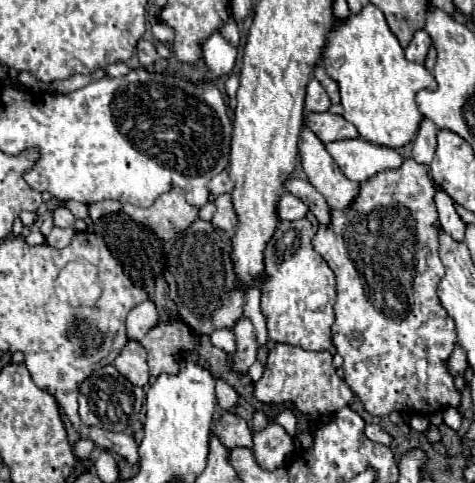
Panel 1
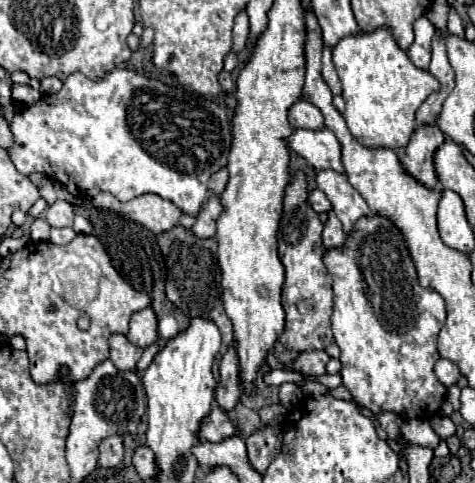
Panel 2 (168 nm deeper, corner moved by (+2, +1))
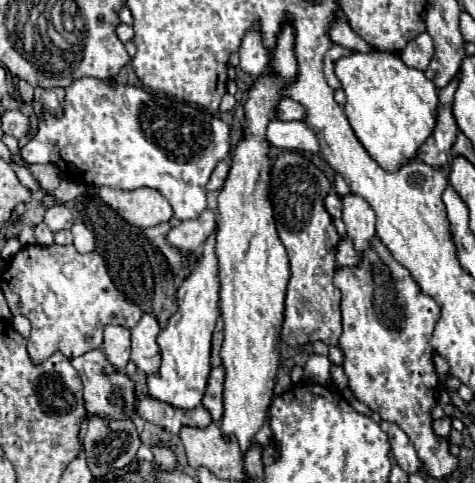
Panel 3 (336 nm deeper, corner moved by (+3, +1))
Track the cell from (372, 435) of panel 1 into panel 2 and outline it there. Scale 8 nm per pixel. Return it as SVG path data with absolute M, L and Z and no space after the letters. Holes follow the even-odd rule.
M409 419L401 427L401 437L409 443L423 445L429 449L435 449L441 441L441 437L433 431L431 423L427 419Z

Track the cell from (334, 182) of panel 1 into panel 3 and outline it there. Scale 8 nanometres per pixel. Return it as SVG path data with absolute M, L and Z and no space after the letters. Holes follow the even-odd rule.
M354 193L340 197L340 201L342 201L342 221L346 225L346 233L352 239L354 249L362 253L368 247L368 241L376 235L374 211L360 195Z

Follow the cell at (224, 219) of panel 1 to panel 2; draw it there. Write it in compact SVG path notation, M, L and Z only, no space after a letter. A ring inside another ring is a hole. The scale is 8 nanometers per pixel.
M211 197L201 213L197 215L197 221L195 225L191 227L191 233L201 237L201 239L209 239L209 237L215 237L215 231L217 231L217 217L221 215L223 211L223 205L219 203L219 197Z

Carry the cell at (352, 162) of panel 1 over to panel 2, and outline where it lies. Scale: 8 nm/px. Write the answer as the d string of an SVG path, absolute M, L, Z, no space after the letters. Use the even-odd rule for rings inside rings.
M295 129L287 139L289 149L305 157L317 171L333 169L337 173L343 173L341 163L341 145L333 131L329 129Z

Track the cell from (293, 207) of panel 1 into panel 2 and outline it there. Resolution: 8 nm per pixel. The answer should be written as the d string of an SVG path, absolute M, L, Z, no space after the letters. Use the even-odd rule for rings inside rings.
M313 189L313 191L311 191L311 195L309 195L309 203L313 205L313 209L315 209L317 213L331 211L331 203L329 203L329 199L327 199L325 193L319 191L319 189Z

